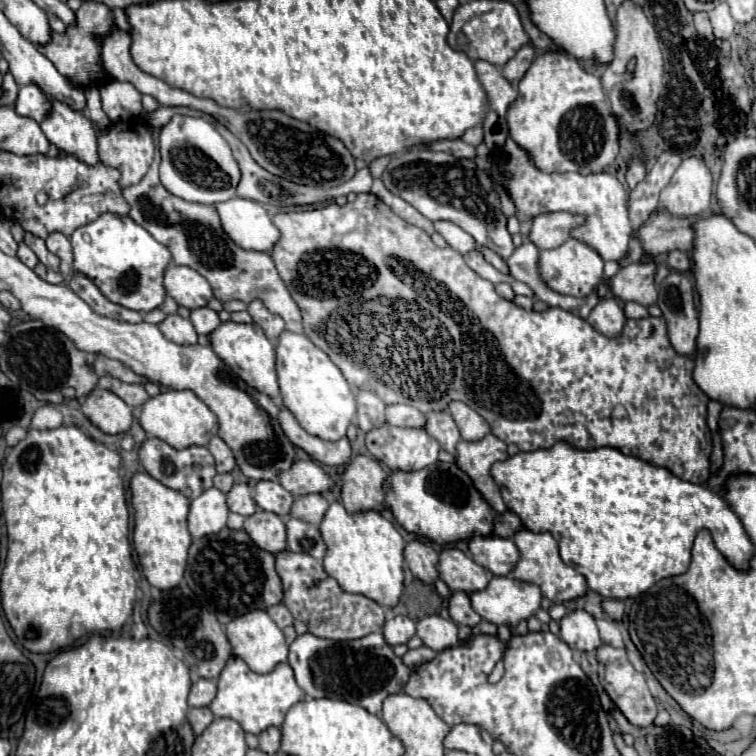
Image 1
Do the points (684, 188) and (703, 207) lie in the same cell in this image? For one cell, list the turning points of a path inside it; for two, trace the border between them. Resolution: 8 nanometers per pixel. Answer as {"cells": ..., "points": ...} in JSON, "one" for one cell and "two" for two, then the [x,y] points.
{"cells":"one","points":[[692,199]]}

